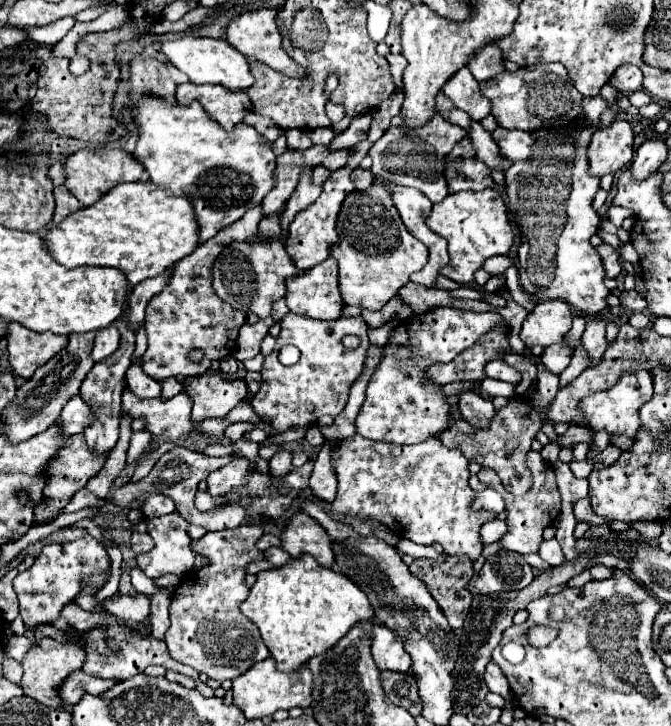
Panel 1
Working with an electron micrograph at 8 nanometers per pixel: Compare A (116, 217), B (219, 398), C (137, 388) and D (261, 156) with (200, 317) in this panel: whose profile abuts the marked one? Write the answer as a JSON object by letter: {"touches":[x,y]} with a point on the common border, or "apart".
{"A":{"touches":[186,255]},"B":{"touches":[198,375]},"C":{"touches":[146,373]},"D":{"touches":[231,224]}}

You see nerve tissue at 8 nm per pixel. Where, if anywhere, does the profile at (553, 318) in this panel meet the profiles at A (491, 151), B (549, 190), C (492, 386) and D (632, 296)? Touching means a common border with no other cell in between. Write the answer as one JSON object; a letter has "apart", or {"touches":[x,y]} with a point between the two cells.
{"A":"apart","B":{"touches":[559,300]},"C":"apart","D":"apart"}

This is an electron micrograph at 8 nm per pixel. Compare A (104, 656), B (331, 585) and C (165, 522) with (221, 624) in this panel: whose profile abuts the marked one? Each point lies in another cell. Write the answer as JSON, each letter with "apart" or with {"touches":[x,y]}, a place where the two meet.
{"A":{"touches":[177,660]},"B":{"touches":[253,623]},"C":{"touches":[191,548]}}

